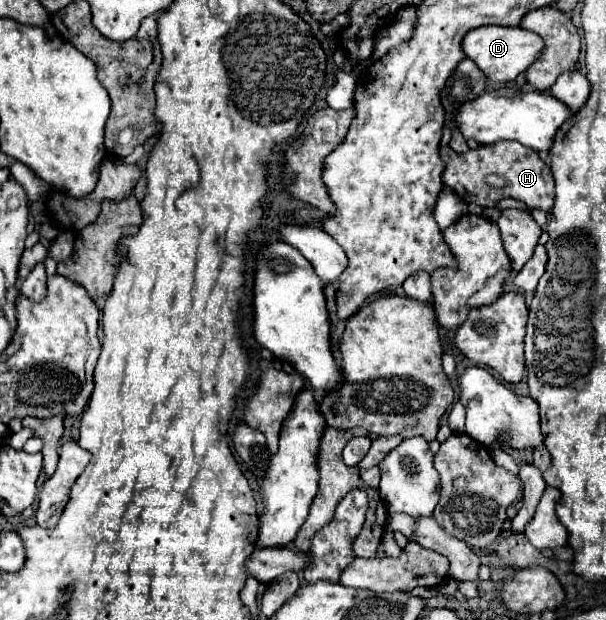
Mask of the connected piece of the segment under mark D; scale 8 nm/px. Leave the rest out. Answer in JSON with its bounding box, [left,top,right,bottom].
[462,26,544,82]

